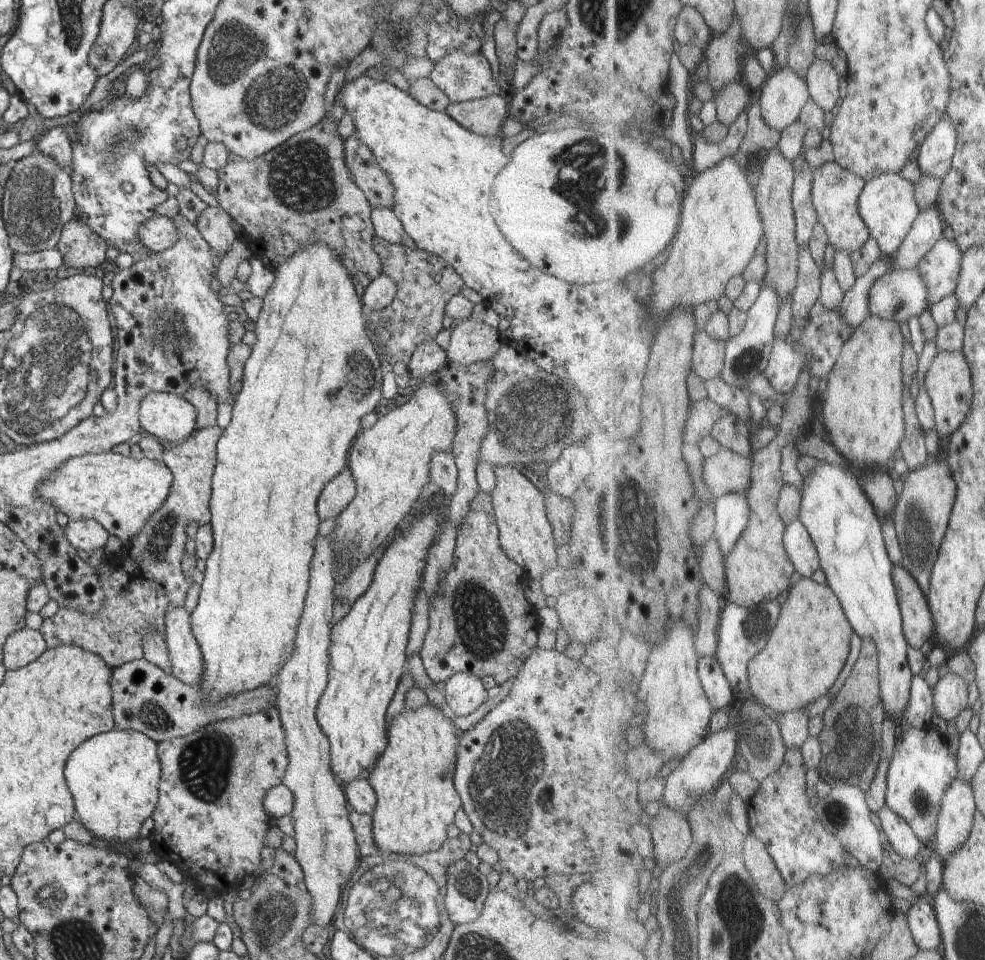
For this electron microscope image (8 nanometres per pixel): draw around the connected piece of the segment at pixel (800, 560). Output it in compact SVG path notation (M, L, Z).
M799 519L788 526L786 548L798 572L803 577L811 577L822 569L822 556L808 526Z

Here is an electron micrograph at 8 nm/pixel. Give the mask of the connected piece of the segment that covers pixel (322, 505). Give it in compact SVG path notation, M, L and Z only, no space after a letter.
M346 468L322 489L317 500L319 519L323 521L328 518L338 518L354 500L356 491L351 470Z

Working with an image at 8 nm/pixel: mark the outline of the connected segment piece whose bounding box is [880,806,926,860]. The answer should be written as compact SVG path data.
M890 806L880 814L880 818L884 820L884 828L888 832L891 844L902 856L912 860L921 858L920 852L926 842L918 836L908 820Z

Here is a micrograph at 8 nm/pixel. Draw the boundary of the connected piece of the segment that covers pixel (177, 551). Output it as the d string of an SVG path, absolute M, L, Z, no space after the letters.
M218 425L212 428L197 428L196 432L193 432L178 446L163 450L162 460L173 474L173 483L169 495L161 504L161 507L149 517L141 531L132 538L126 550L120 554L124 561L122 567L113 569L110 566L112 570L110 576L100 575L98 572L99 581L105 592L105 601L96 615L88 615L74 609L59 607L58 612L52 618L43 620L40 631L44 635L48 648L52 649L58 644L77 646L101 656L108 668L115 669L134 659L142 658L142 636L150 627L154 627L164 636L166 606L170 606L170 604L178 607L184 606L186 592L191 586L191 580L184 577L182 569L180 569L180 561L185 554L184 549L188 538L186 526L194 521L200 525L211 522L209 501L212 493L213 472L217 463L217 442L222 433L223 429Z

